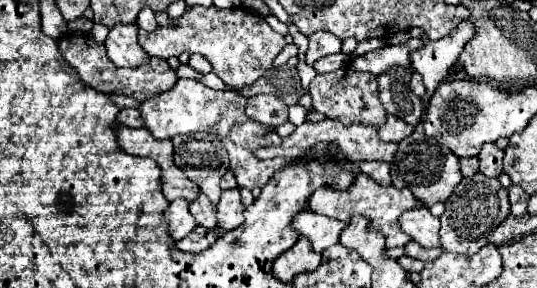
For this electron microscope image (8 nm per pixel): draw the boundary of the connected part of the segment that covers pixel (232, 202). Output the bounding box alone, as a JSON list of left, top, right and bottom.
[218,189,244,231]

